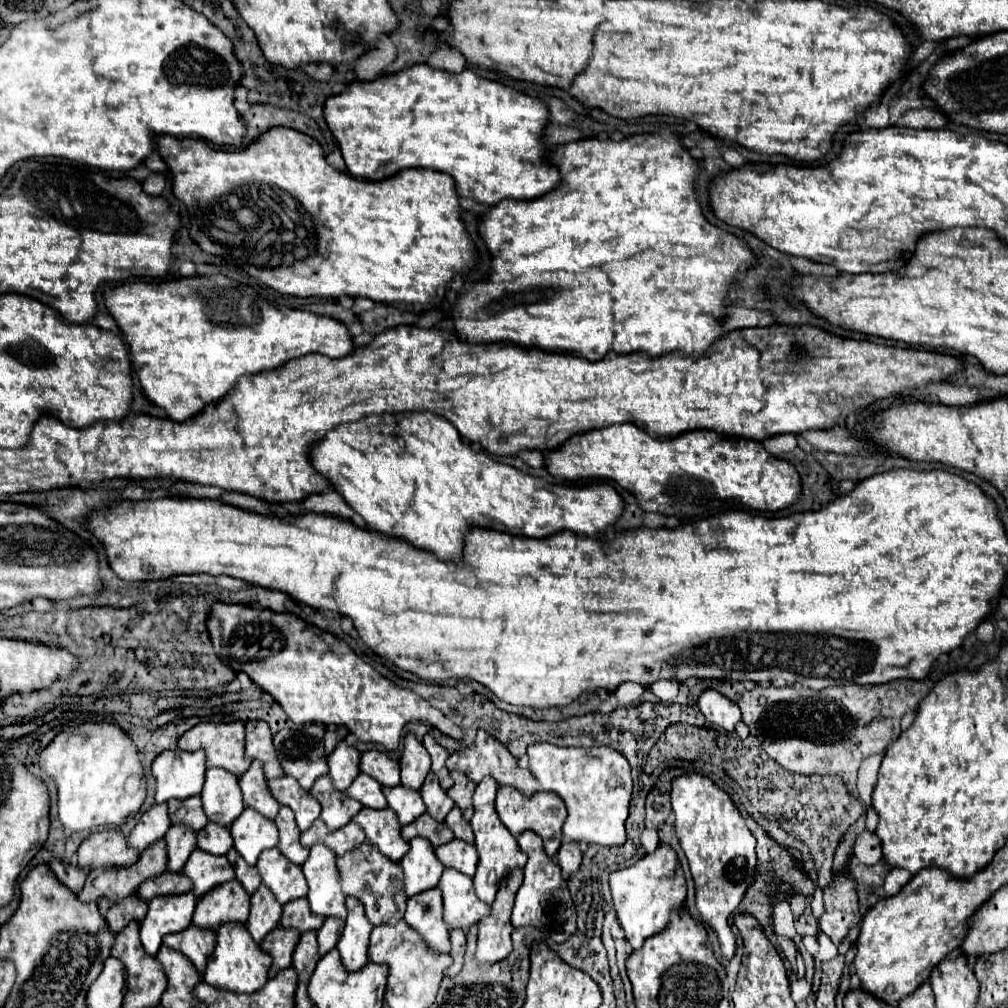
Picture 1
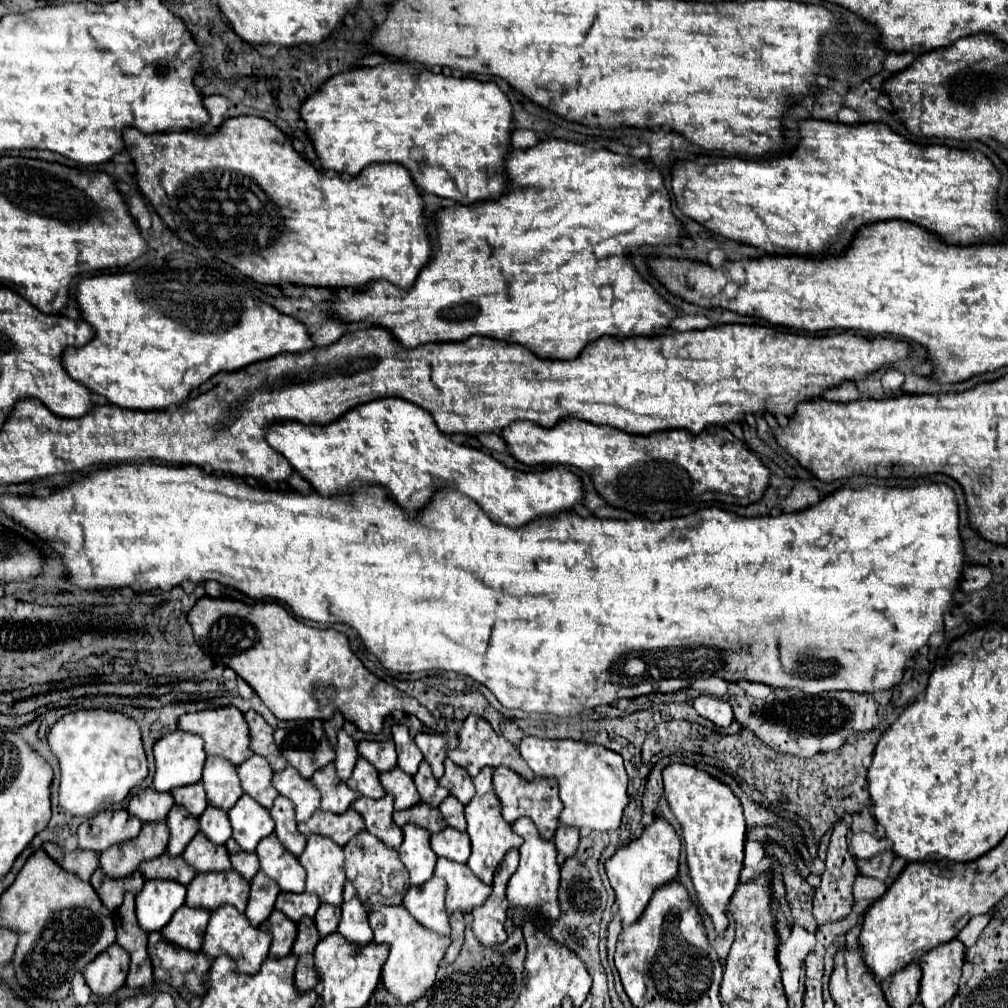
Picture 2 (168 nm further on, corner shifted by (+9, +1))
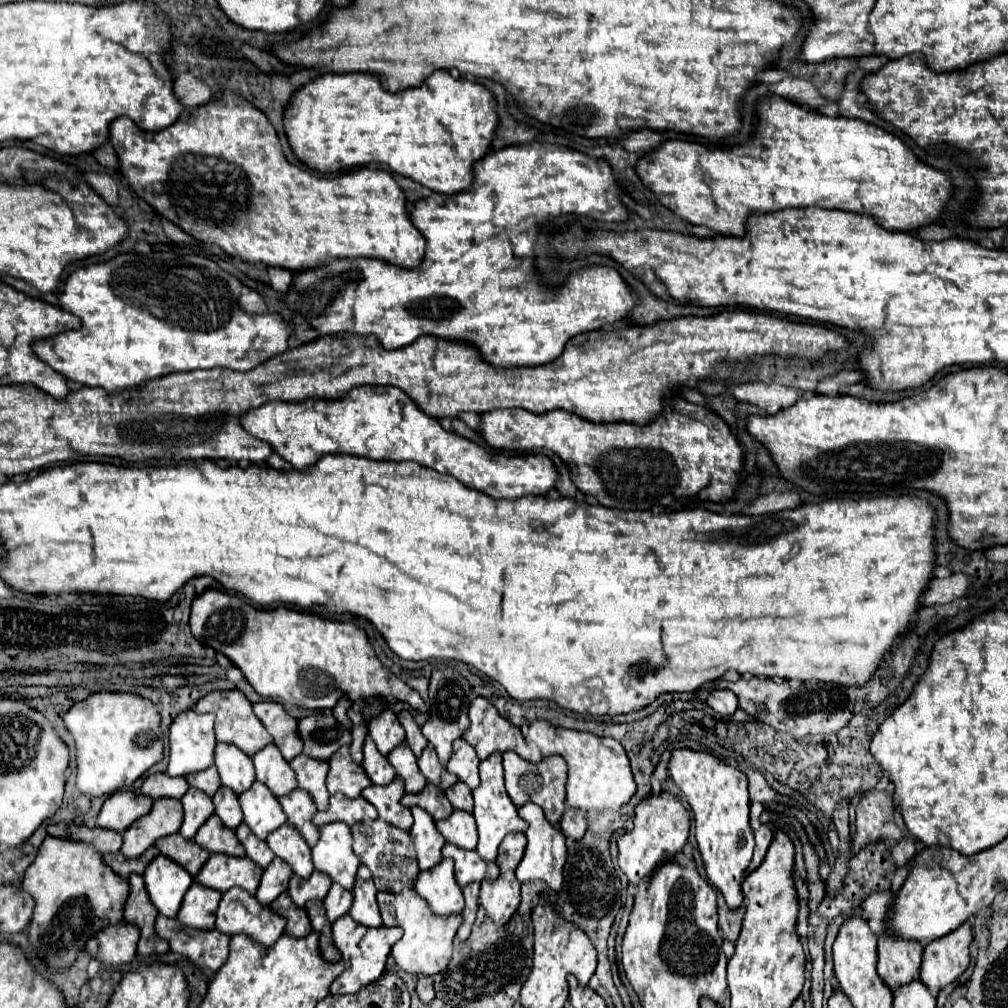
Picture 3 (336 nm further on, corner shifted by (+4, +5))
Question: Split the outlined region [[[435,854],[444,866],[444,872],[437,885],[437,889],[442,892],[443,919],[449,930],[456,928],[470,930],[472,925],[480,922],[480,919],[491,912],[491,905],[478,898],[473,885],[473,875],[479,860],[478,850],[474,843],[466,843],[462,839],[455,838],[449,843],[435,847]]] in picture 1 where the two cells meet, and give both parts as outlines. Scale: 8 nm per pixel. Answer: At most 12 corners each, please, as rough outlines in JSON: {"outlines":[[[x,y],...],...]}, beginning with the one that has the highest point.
{"outlines":[[[452,839],[435,854],[444,868],[473,878],[479,860],[474,843]],[[444,868],[443,919],[449,930],[470,930],[491,912],[473,878]]]}

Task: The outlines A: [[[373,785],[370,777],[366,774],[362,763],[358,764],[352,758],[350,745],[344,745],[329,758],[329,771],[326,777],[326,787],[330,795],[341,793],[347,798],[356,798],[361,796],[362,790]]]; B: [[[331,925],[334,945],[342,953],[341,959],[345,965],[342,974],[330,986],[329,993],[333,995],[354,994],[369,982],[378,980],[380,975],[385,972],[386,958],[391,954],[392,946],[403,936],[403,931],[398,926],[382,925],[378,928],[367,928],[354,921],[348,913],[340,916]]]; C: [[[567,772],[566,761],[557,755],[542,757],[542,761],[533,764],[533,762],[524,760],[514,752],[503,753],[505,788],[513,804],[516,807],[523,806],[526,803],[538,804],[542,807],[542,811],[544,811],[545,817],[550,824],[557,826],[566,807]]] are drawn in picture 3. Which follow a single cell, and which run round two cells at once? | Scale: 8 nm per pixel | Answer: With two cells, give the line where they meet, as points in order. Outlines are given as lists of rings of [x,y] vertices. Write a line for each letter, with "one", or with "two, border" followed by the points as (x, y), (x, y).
A: one
B: one
C: one

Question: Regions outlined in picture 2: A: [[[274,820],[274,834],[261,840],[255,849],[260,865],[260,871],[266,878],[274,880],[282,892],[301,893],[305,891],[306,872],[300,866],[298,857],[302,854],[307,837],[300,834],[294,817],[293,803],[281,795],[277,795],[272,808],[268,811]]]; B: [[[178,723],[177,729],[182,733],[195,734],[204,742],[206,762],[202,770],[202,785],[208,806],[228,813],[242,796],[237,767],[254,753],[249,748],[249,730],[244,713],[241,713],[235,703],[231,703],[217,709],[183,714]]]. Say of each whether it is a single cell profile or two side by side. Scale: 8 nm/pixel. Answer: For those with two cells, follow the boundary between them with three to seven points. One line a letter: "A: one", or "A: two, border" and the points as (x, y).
A: two, border (274, 833), (277, 840), (297, 857)
B: two, border (206, 757), (220, 756), (236, 767)

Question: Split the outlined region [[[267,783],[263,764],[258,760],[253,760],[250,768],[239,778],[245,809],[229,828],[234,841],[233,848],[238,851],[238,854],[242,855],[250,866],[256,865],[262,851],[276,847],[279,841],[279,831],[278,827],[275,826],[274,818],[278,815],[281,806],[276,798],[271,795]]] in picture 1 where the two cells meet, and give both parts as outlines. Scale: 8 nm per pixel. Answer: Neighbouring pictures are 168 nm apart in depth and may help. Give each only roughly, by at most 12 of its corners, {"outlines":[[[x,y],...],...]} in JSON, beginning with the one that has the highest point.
{"outlines":[[[251,762],[239,778],[245,806],[267,819],[280,804],[267,787],[263,764]],[[245,806],[229,828],[250,866],[279,841],[274,820]]]}

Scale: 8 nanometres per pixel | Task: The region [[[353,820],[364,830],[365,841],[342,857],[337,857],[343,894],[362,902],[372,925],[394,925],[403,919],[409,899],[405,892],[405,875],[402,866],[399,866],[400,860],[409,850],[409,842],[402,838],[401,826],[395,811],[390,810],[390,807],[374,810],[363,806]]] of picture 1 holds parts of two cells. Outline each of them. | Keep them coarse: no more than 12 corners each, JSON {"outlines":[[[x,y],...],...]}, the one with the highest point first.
{"outlines":[[[362,807],[354,822],[392,861],[409,850],[390,807]],[[365,840],[337,866],[343,894],[372,925],[403,919],[399,862]]]}

